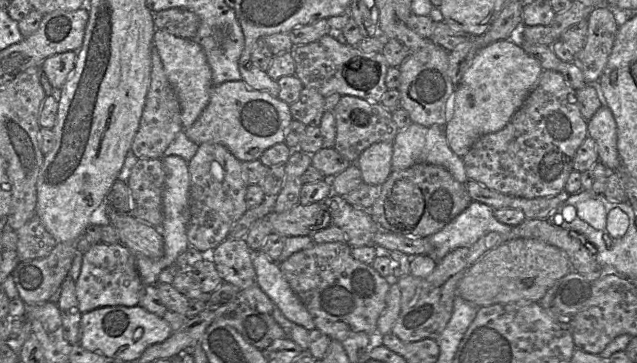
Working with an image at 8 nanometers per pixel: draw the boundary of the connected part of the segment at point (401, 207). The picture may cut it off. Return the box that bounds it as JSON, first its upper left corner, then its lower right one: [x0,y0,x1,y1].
[392,179,425,226]

